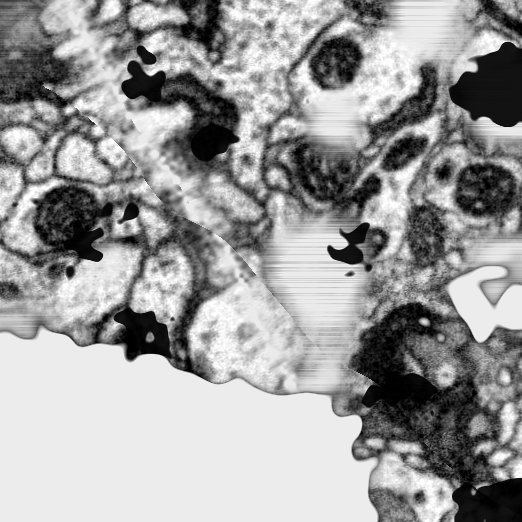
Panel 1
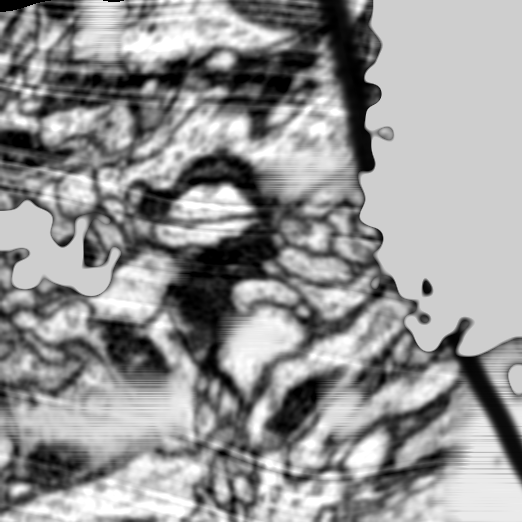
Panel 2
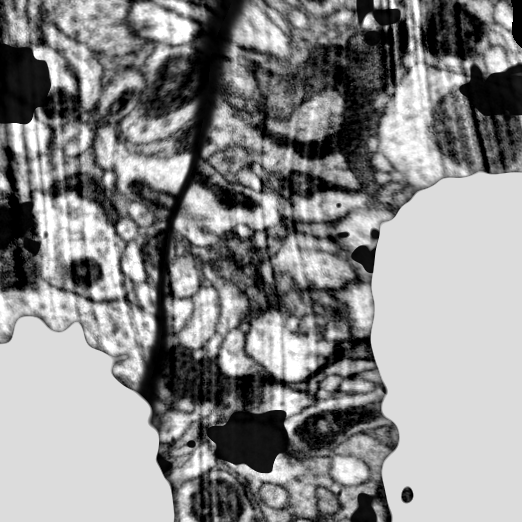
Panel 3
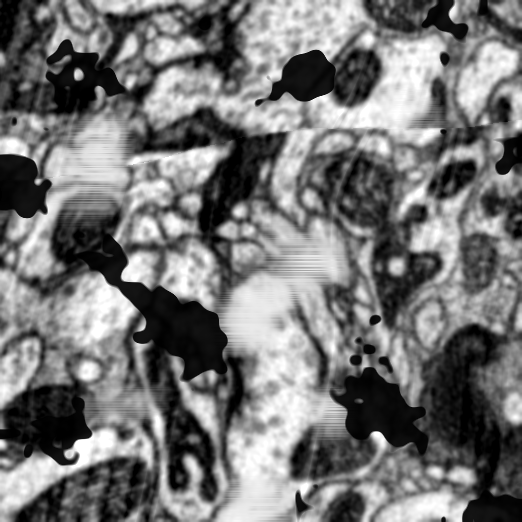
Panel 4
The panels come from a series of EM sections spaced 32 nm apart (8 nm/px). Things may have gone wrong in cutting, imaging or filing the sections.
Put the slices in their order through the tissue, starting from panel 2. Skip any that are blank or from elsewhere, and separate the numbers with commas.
2, 3, 1, 4

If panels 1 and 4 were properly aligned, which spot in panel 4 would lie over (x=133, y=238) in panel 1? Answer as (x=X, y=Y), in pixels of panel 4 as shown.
(x=153, y=240)

